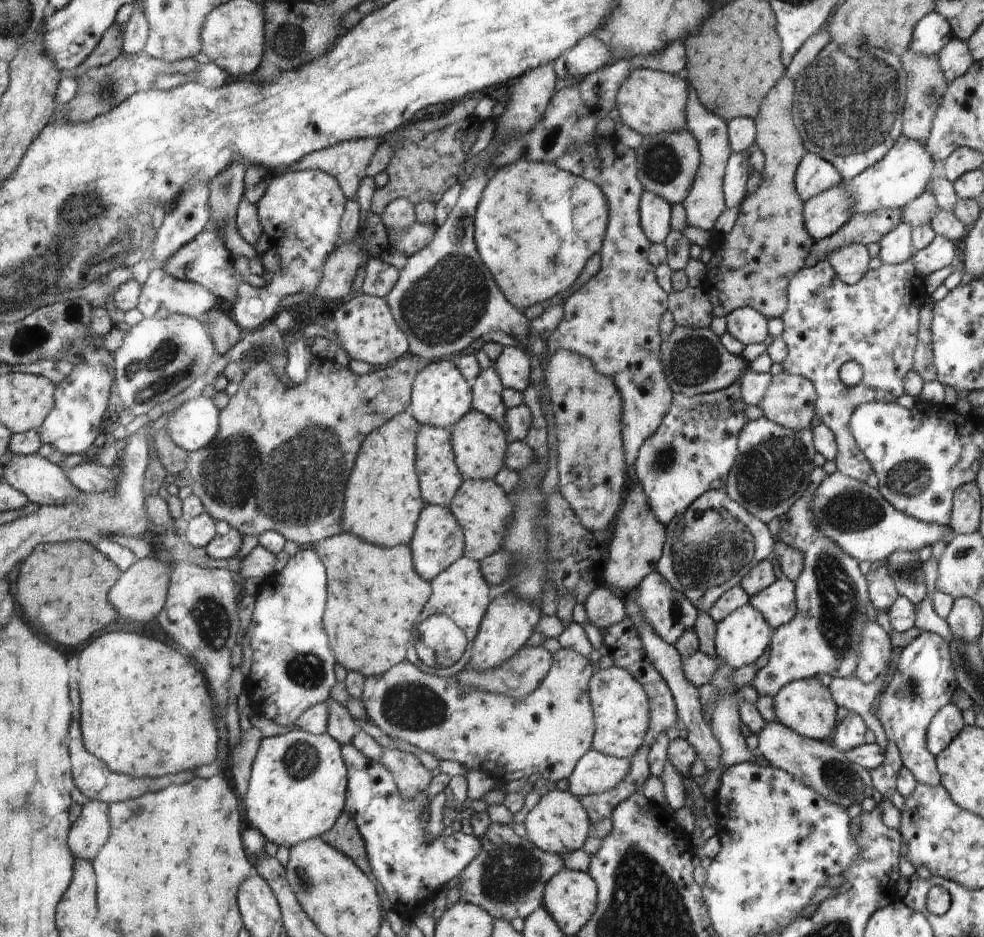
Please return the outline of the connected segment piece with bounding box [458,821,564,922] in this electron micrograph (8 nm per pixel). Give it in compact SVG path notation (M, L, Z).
M492 821L480 840L483 844L481 854L459 875L460 900L478 905L494 920L526 919L543 905L545 885L564 869L563 858L539 850L506 823Z

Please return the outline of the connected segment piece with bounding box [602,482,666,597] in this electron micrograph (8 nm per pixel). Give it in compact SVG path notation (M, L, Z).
M638 482L629 492L624 502L624 507L617 517L614 534L607 550L607 562L603 571L602 586L610 588L618 595L626 596L659 565L663 556L663 545L666 543L666 529L651 514L647 506L647 497L643 494Z

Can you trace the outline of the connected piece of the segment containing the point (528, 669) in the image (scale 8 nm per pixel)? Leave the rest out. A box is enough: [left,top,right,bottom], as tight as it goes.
[456,645,553,699]

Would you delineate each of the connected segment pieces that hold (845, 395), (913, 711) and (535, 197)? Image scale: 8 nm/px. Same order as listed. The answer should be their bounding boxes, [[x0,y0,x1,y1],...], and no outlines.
[[781,259,926,481],[875,631,958,786],[475,159,609,308]]

